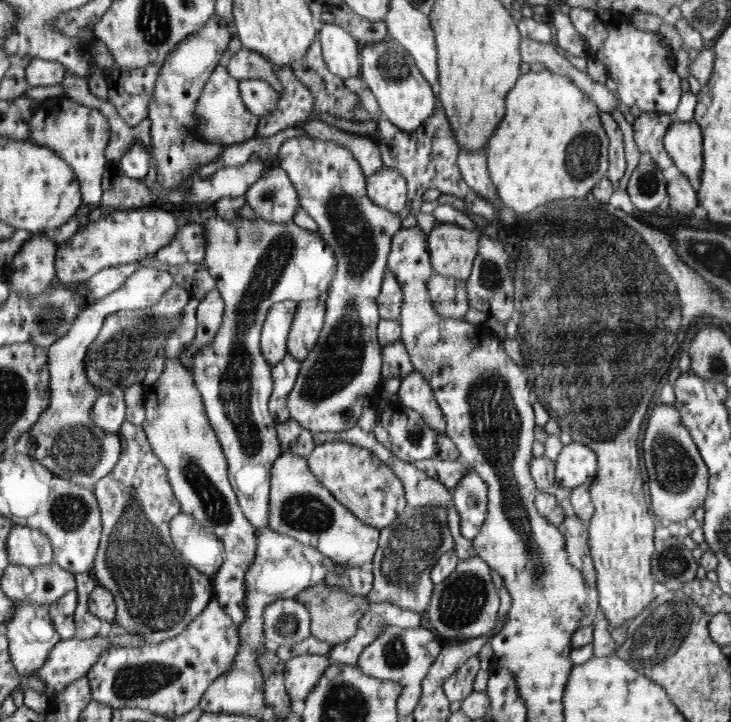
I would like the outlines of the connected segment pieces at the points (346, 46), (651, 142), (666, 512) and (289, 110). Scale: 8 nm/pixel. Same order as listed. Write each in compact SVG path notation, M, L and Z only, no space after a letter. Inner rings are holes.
M320 23L321 53L328 70L343 79L360 74L361 54L356 38L341 25Z
M642 112L638 118L630 119L633 124L633 138L642 154L650 154L659 169L664 170L674 164L664 148L664 135L674 116L660 113Z
M656 401L648 418L643 440L644 464L648 474L650 504L655 516L668 518L670 522L682 522L693 516L696 508L703 506L709 488L709 477L698 447L680 418L674 404Z
M292 64L275 66L275 70L276 77L282 83L280 102L273 114L259 118L256 134L258 137L272 136L279 130L299 126L314 111L314 96L306 86L302 86L302 82L298 82Z

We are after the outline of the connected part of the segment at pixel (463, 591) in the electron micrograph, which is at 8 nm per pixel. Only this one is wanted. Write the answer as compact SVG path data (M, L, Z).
M478 555L457 564L448 579L433 588L429 610L425 612L425 625L440 639L469 640L485 635L497 626L501 597L493 582L493 570Z

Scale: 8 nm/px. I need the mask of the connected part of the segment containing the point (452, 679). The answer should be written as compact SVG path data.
M472 654L466 658L464 664L456 668L456 672L443 682L441 689L450 703L466 699L473 691L477 690L473 686L476 675L480 670L480 660L478 654Z

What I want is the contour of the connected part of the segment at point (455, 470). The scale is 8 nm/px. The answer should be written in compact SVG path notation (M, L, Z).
M436 457L418 460L414 464L418 470L424 471L429 478L440 482L449 490L453 490L465 476L466 471L472 469L472 466L465 463L460 457L457 460L442 460L442 458Z

